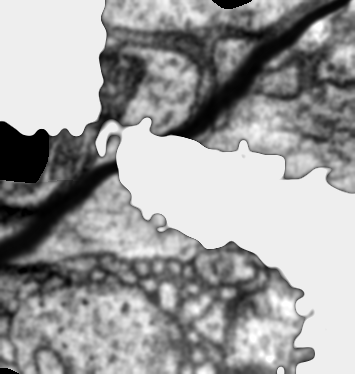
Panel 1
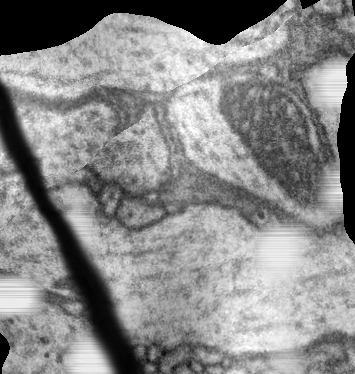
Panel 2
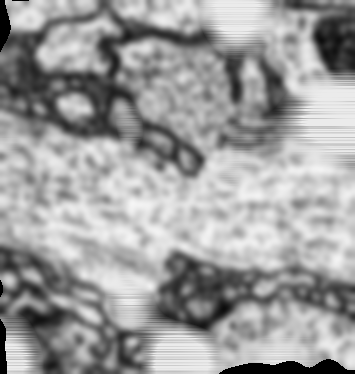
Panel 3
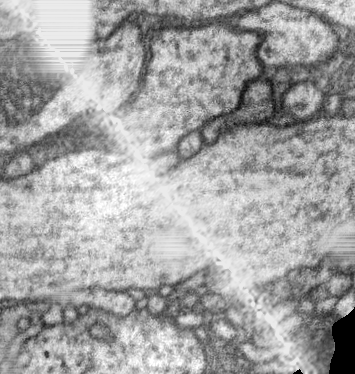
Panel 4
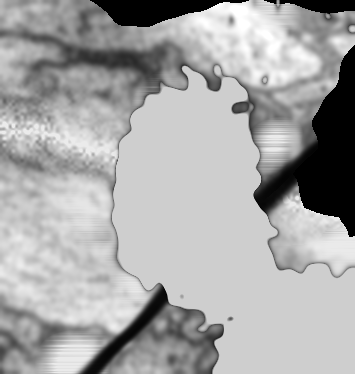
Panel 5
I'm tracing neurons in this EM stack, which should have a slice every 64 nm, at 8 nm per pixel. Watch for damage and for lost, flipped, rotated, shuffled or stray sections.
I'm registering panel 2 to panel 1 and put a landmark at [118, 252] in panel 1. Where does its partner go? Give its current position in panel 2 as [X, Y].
[178, 342]

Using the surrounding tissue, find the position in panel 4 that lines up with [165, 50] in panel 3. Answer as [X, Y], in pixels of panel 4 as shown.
[213, 39]

